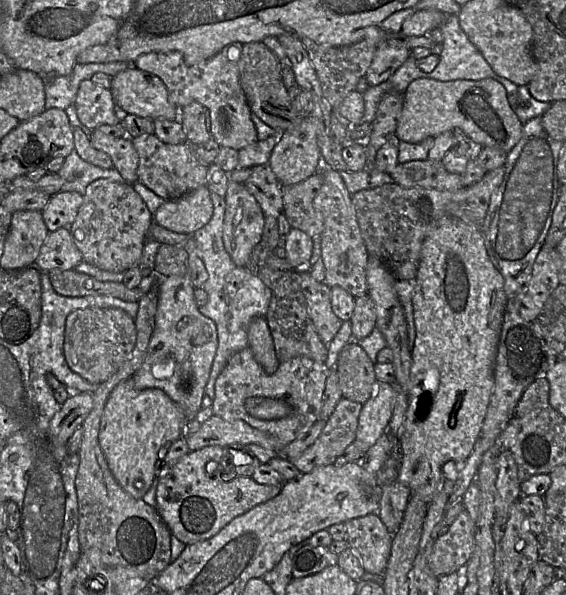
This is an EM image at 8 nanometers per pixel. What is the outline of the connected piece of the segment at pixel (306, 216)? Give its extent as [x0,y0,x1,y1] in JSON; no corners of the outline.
[281,171,324,238]

